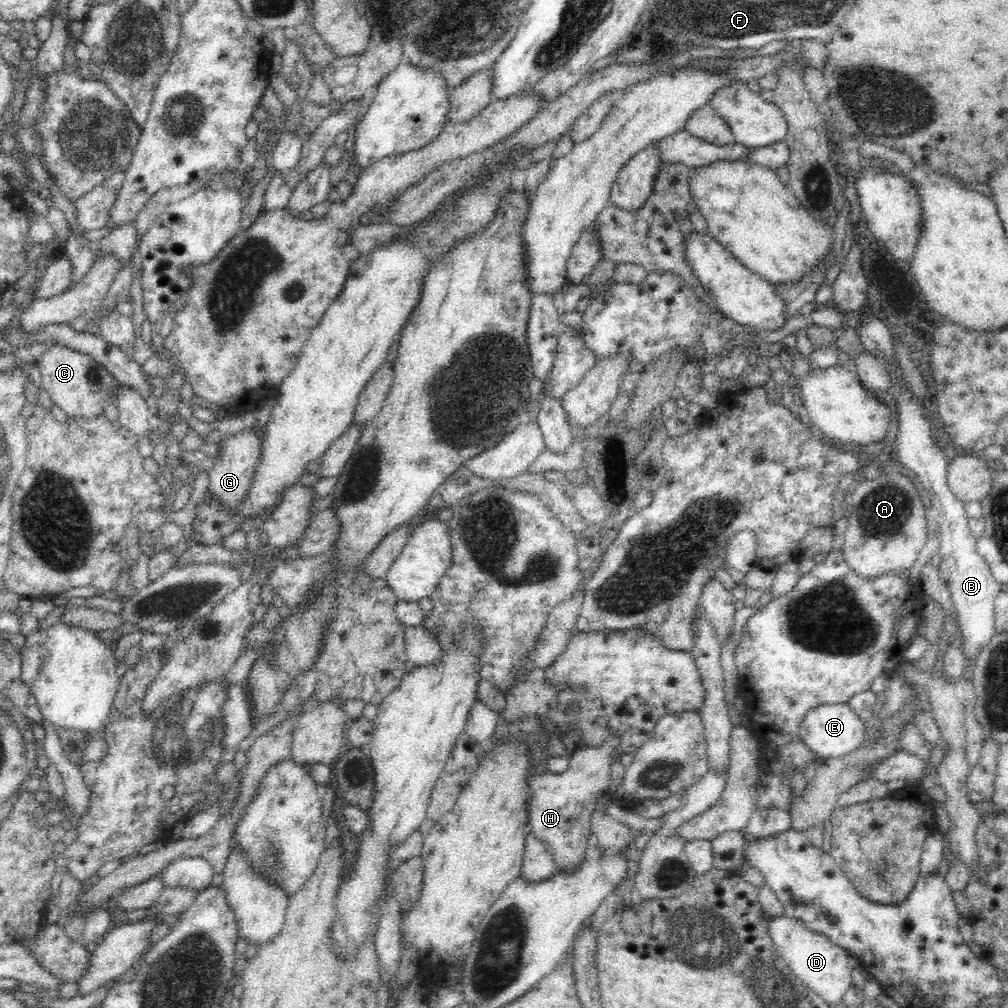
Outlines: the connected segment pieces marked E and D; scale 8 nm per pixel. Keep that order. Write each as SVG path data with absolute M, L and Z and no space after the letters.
M847 703L823 704L810 709L802 717L797 731L799 739L822 760L844 756L865 740L863 720L850 710Z
M780 915L769 916L767 929L778 956L811 992L818 994L829 1006L839 1006L852 986L851 970L860 964L858 957L832 943L823 934L810 930L804 921Z

